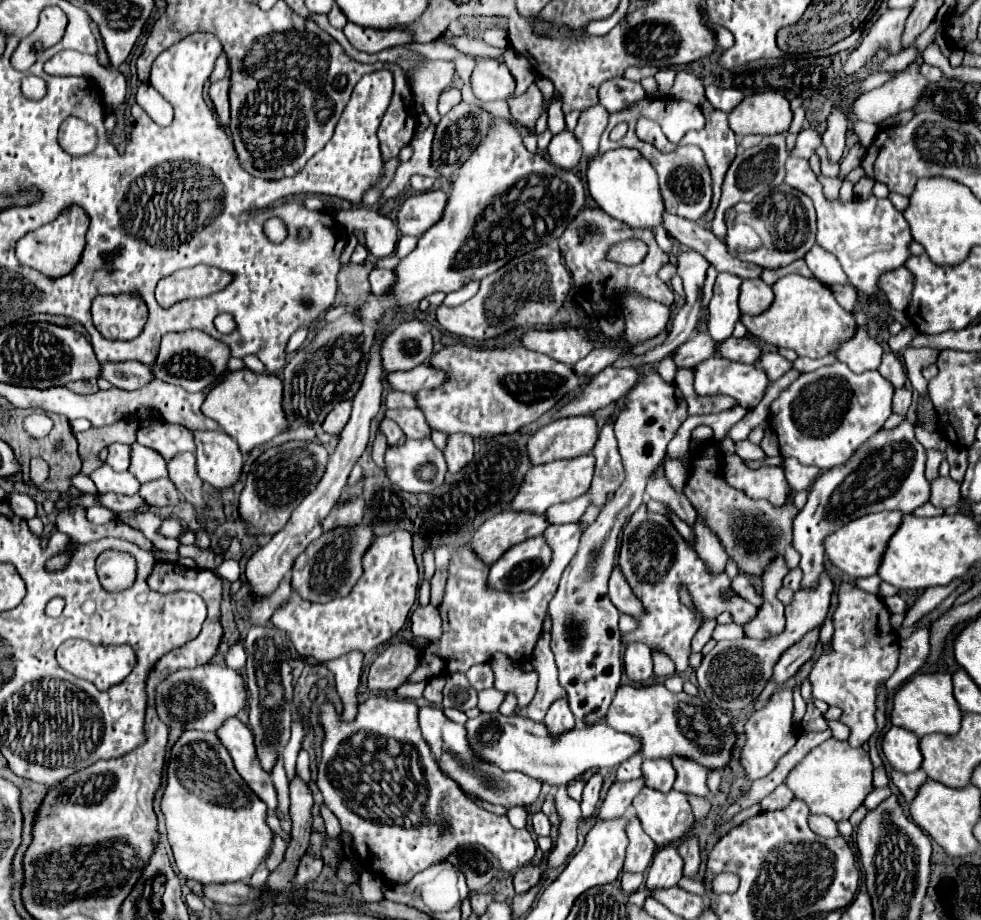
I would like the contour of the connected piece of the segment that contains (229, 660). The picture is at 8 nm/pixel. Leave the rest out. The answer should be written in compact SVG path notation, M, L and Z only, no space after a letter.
M239 637L235 645L231 645L226 654L226 664L230 668L242 668L246 664L247 655L244 650L244 640Z

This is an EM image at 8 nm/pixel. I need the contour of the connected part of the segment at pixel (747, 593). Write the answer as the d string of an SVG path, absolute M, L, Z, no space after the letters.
M738 574L734 580L732 580L732 586L734 586L734 590L736 592L740 592L740 596L744 596L746 600L750 600L752 604L756 604L756 606L762 606L762 596L760 594L756 594L756 592L752 592L752 584L750 584L750 578L748 576L744 576L744 574Z

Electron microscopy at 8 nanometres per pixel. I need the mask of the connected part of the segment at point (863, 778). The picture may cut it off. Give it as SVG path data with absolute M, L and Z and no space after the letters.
M828 738L824 744L812 748L812 752L808 752L808 756L804 756L804 760L788 774L786 786L798 800L804 800L812 814L826 814L834 822L842 822L848 820L874 790L872 762L866 750L852 748L848 742L840 742L836 738Z

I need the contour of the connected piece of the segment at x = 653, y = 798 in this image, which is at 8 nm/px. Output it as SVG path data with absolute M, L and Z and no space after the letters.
M642 788L640 796L634 798L632 806L634 806L636 818L640 820L644 832L654 840L654 844L658 848L664 848L668 844L676 844L676 842L688 838L694 830L694 816L692 816L692 808L688 804L688 796L684 796L676 790L662 794L662 792L652 790L652 788Z

